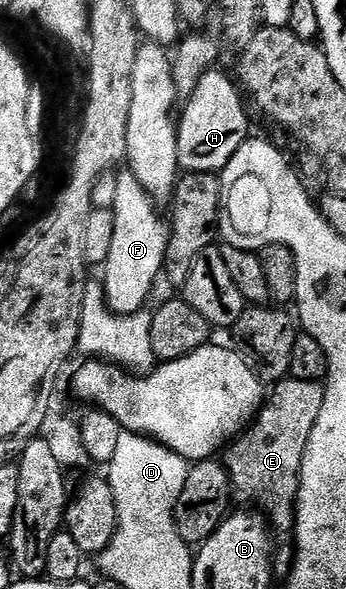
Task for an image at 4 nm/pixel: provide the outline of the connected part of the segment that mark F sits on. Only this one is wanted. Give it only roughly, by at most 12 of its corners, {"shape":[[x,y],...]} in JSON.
{"shape":[[114,181],[112,251],[100,281],[114,313],[137,313],[166,264],[156,202]]}

